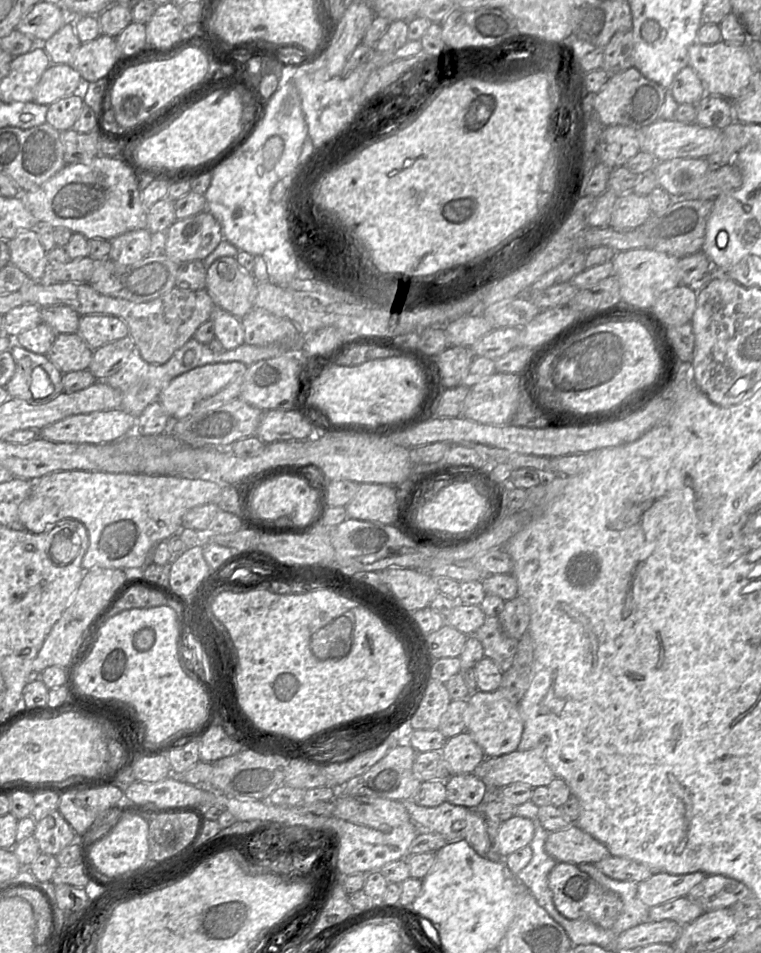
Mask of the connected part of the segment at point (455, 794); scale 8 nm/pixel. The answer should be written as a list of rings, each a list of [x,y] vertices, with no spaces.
[[[473,773],[450,775],[445,785],[446,801],[470,809],[480,807],[489,788]]]

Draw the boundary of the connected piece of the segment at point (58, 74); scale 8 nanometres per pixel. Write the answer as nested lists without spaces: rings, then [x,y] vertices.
[[[51,63],[41,75],[33,101],[49,106],[82,90],[82,78],[71,64]]]

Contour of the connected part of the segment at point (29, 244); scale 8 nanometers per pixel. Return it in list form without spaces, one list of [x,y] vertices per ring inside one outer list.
[[[36,229],[22,231],[7,243],[10,263],[20,269],[28,281],[41,281],[48,271],[48,252],[40,243]]]

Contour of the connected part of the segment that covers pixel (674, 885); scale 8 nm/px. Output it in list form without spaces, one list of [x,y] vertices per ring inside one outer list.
[[[693,872],[687,874],[654,874],[637,884],[637,897],[649,908],[686,896],[693,886],[701,882],[706,874]]]

